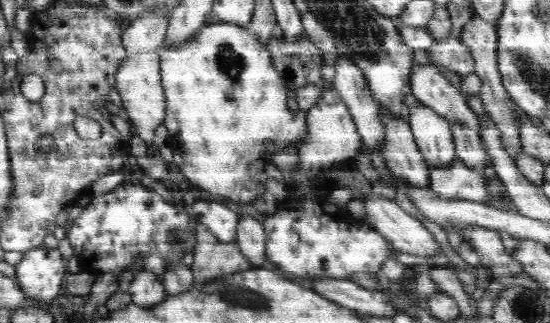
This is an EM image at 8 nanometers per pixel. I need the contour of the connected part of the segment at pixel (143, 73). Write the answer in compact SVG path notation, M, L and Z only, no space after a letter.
M158 53L128 55L117 71L115 87L121 96L135 134L139 135L149 147L153 144L155 129L163 124L166 118L166 96L162 87L161 60Z

